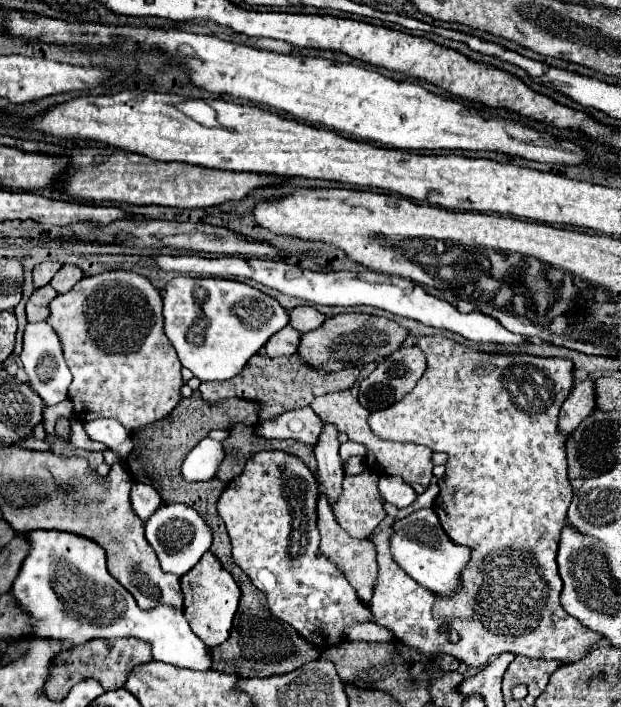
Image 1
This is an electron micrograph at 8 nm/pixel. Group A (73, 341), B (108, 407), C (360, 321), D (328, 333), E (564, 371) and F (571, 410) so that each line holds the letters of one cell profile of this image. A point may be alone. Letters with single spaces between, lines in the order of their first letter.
A B
C D
E
F

